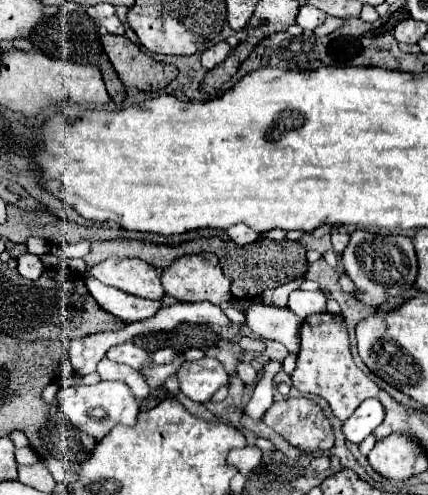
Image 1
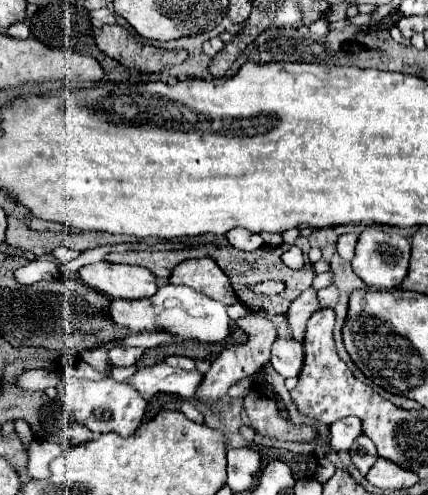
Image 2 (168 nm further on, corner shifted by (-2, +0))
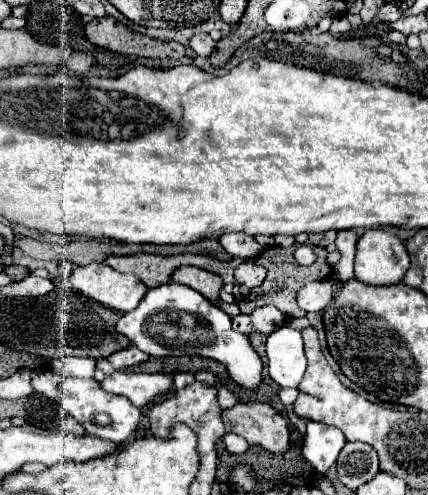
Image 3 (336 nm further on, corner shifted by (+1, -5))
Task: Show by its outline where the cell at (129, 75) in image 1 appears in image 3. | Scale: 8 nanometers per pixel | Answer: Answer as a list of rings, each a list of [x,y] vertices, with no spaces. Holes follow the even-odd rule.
[[[112,16],[94,18],[86,24],[86,38],[112,52],[134,54],[134,56],[152,56],[152,58],[182,58],[184,46],[180,42],[154,40],[144,34],[130,30],[126,24],[118,22]]]

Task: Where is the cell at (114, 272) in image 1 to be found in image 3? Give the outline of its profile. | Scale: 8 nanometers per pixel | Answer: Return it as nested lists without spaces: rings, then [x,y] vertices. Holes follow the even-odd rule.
[[[104,262],[74,266],[70,284],[84,296],[118,312],[134,310],[148,292],[134,274],[120,274]]]

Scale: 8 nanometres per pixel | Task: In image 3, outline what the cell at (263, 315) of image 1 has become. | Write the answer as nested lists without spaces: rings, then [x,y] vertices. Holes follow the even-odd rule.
[[[328,280],[308,282],[302,290],[298,290],[298,304],[306,312],[322,312],[334,296],[334,284]]]

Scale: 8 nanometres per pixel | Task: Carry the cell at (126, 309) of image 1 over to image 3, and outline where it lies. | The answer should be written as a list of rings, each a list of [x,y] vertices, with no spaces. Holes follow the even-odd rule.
[[[166,282],[148,290],[140,306],[118,320],[116,330],[150,356],[204,356],[224,364],[228,378],[244,390],[258,390],[262,384],[262,360],[252,348],[250,338],[236,332],[228,314],[188,286]]]

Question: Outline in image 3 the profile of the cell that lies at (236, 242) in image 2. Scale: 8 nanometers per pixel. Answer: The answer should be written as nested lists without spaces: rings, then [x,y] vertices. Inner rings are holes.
[[[230,232],[230,234],[224,234],[218,238],[222,248],[232,254],[232,256],[238,256],[238,258],[256,258],[260,252],[262,252],[262,246],[248,234],[242,234],[242,232]]]

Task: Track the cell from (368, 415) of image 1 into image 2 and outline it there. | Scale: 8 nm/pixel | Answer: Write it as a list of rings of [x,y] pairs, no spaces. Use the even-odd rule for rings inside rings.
[[[347,417],[347,419],[339,419],[331,425],[331,435],[329,435],[329,445],[337,451],[349,449],[353,445],[353,441],[363,433],[363,423],[359,423],[359,419],[355,417]]]

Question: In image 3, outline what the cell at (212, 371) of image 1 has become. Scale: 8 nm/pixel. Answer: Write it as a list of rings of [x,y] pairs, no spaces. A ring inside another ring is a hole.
[[[114,372],[100,382],[100,388],[128,398],[136,408],[144,408],[156,396],[168,392],[172,386],[172,376],[168,374],[124,374]]]

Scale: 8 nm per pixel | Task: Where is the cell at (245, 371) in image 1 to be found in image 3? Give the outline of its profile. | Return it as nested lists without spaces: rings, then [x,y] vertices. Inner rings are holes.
[[[262,402],[236,404],[222,412],[226,432],[246,438],[248,444],[258,444],[268,452],[286,452],[286,420]]]

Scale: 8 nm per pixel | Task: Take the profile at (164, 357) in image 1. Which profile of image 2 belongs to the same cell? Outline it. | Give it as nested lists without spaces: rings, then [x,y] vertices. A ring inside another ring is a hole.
[[[171,355],[171,357],[167,357],[167,359],[165,359],[165,363],[167,363],[167,365],[171,365],[171,367],[181,367],[181,369],[187,369],[187,371],[195,369],[193,359],[183,357],[183,355]]]

